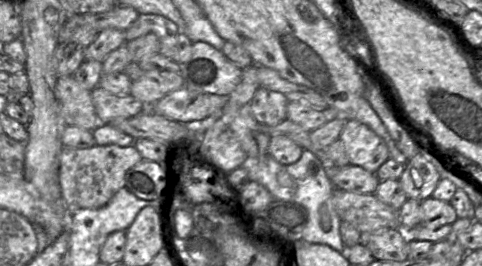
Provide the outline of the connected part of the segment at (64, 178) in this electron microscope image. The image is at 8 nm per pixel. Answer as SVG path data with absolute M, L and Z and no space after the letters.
M95 145L86 149L63 147L60 155L59 185L71 215L78 209L105 206L117 191L125 187L127 171L142 159L134 145Z

